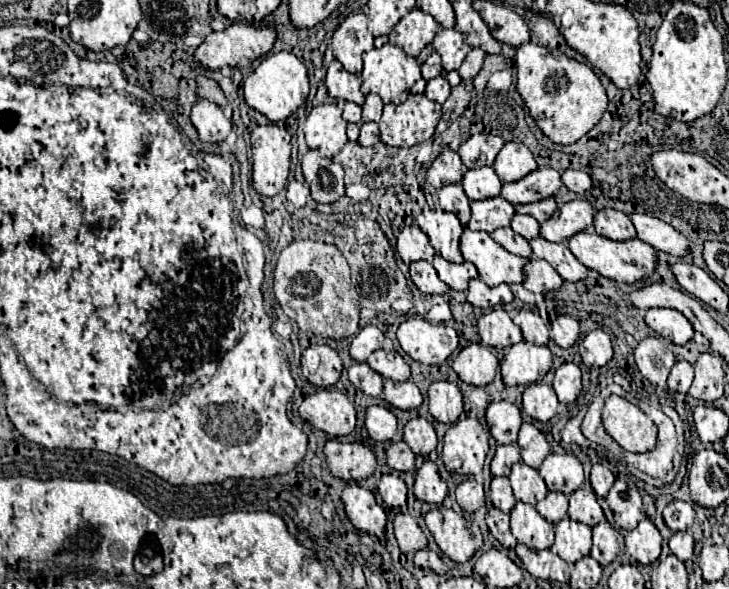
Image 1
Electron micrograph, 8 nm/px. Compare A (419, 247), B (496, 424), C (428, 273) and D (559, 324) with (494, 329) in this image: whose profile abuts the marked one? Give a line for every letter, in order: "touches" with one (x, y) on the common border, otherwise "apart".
A: apart
B: apart
C: apart
D: apart

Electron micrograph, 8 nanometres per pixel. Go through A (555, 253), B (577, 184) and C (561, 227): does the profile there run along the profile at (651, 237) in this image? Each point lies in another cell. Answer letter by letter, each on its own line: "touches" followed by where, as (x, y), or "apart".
A: apart
B: apart
C: apart

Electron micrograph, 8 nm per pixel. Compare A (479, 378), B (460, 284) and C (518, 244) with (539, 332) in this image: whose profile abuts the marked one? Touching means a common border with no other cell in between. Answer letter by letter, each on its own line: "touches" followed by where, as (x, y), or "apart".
A: apart
B: apart
C: apart

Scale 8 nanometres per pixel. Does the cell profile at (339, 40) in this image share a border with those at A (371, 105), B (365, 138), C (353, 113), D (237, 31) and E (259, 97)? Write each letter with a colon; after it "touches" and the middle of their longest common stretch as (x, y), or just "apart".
A: apart
B: apart
C: apart
D: apart
E: apart

